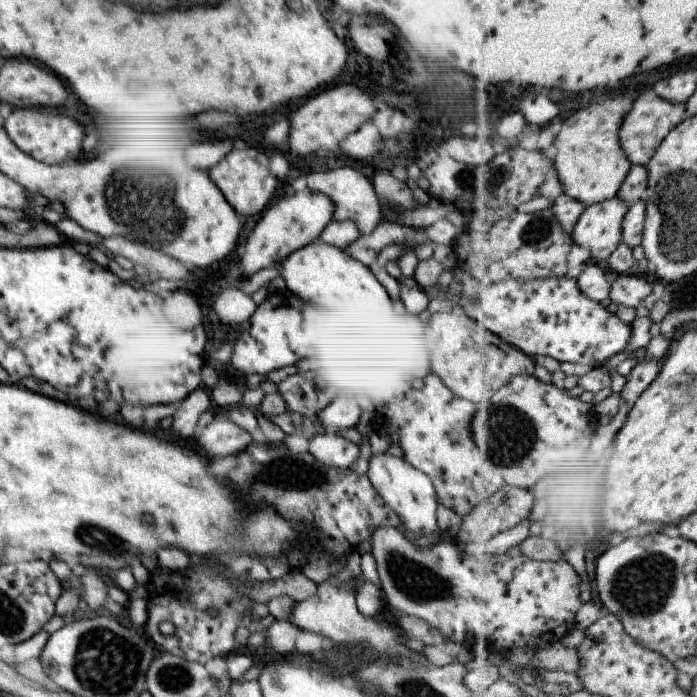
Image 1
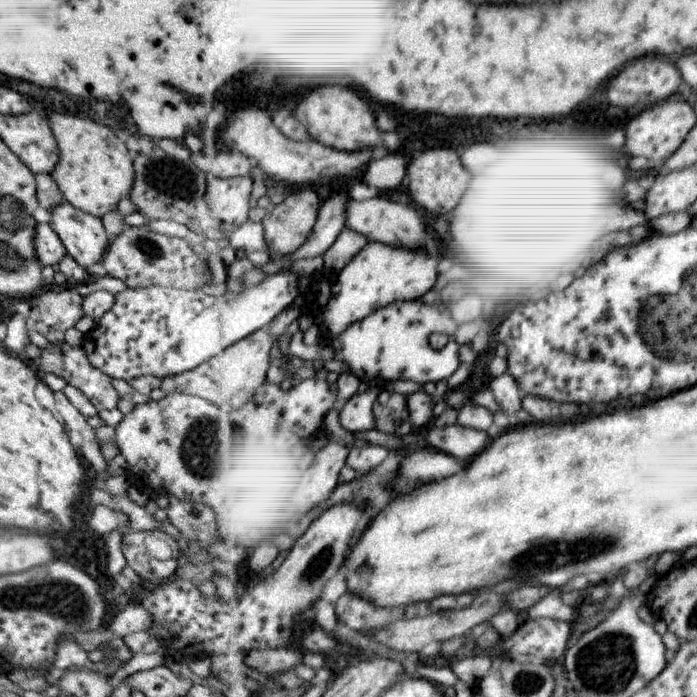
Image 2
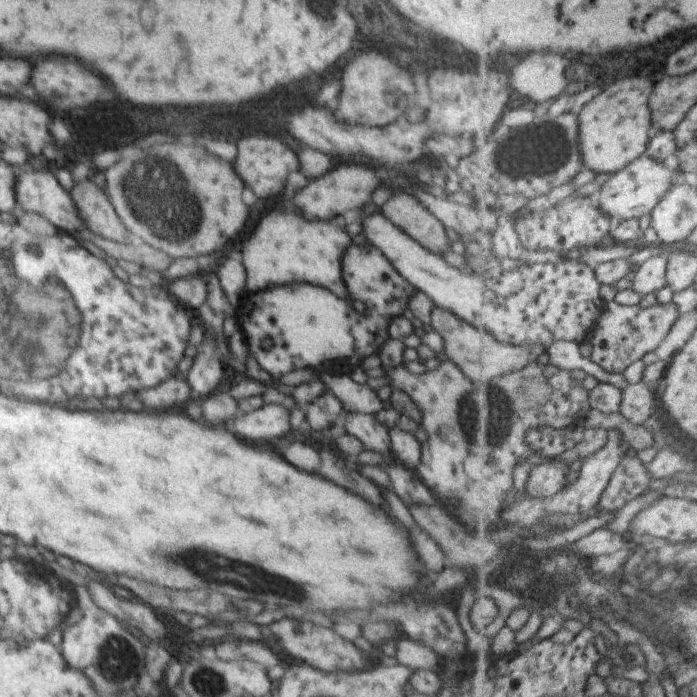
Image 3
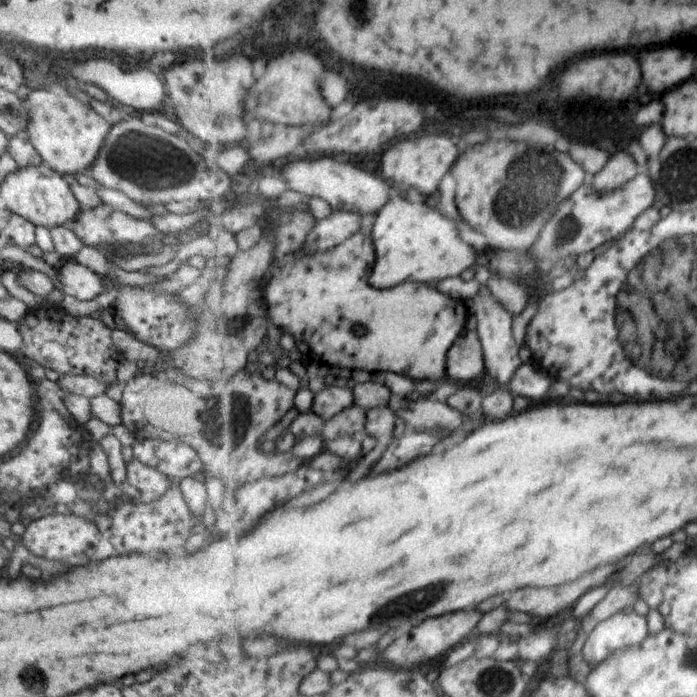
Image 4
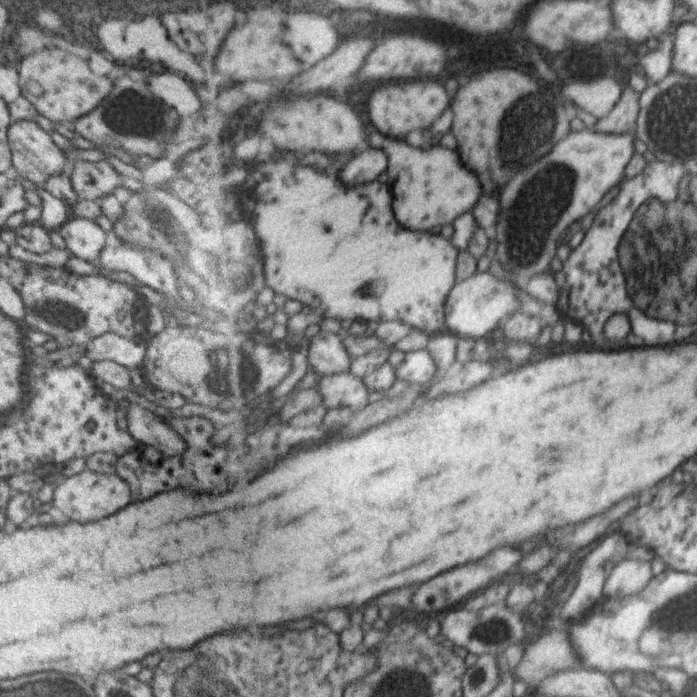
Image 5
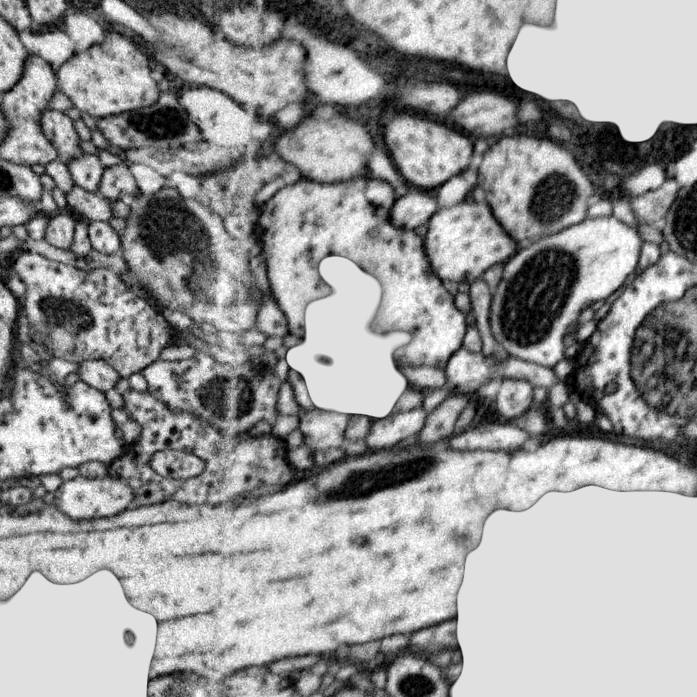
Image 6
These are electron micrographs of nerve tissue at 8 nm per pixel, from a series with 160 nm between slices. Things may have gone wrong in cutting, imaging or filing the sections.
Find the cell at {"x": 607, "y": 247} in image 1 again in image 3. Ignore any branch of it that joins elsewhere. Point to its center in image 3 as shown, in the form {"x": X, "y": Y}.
{"x": 633, "y": 192}

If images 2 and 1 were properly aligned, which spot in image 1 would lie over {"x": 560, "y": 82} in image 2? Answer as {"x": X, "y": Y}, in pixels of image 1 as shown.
{"x": 129, "y": 79}

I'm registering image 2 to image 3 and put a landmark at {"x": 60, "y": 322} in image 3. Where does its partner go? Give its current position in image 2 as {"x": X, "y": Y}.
{"x": 640, "y": 321}

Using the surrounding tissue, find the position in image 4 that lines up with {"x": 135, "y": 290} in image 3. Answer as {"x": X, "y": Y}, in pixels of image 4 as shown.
{"x": 566, "y": 286}

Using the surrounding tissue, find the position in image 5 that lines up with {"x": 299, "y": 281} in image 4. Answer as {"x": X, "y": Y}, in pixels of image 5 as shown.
{"x": 304, "y": 238}

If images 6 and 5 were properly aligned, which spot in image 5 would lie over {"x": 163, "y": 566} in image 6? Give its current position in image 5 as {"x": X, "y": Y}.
{"x": 192, "y": 546}

